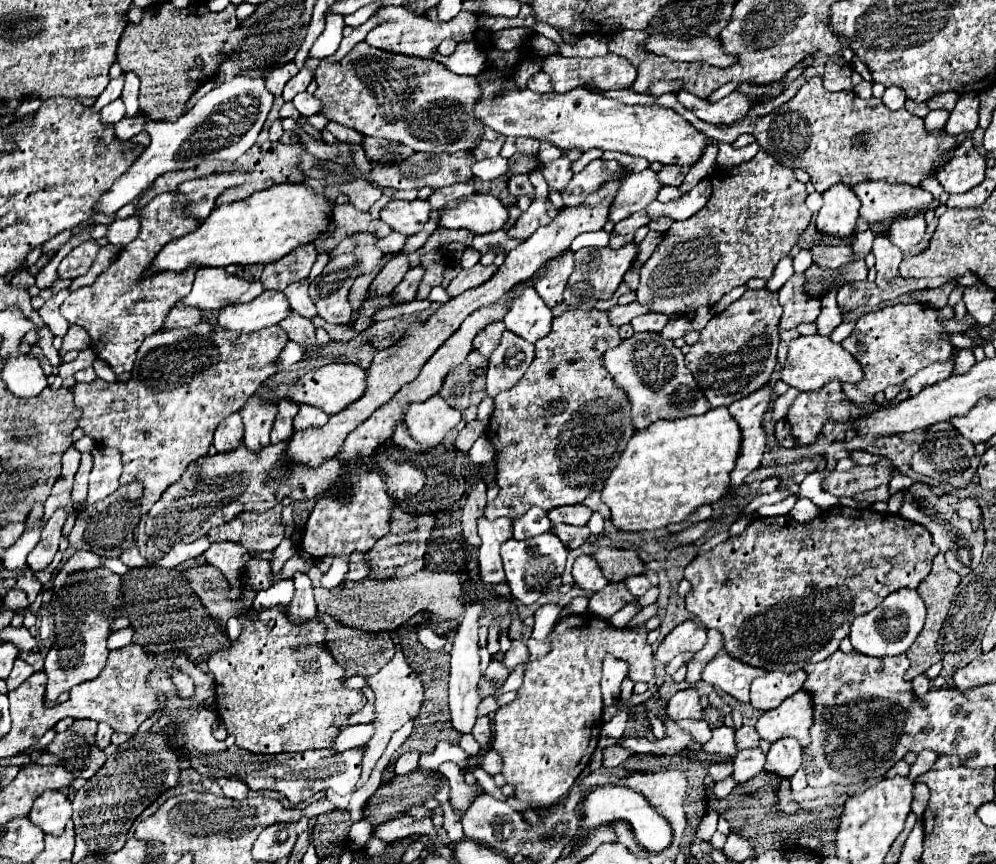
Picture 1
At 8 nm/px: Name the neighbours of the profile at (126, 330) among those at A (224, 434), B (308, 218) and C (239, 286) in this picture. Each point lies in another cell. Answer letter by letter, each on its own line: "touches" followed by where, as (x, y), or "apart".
A: apart
B: touches (161, 249)
C: touches (191, 287)

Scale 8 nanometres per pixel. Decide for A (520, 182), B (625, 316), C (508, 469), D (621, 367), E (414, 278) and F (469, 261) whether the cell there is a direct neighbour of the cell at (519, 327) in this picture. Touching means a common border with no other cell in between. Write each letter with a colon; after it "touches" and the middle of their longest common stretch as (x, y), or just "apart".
A: apart
B: apart
C: touches (547, 333)
D: apart
E: apart
F: apart

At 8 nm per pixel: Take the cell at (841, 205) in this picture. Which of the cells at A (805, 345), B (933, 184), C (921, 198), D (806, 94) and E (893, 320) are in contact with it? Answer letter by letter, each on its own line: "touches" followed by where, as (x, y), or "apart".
A: apart
B: apart
C: touches (858, 199)
D: touches (837, 183)
E: apart

